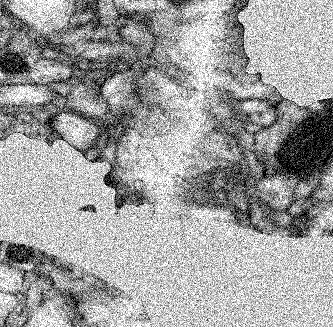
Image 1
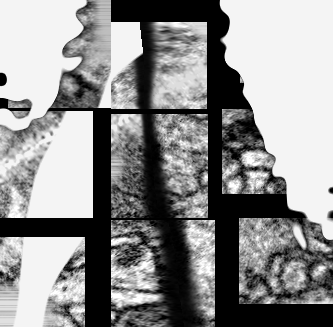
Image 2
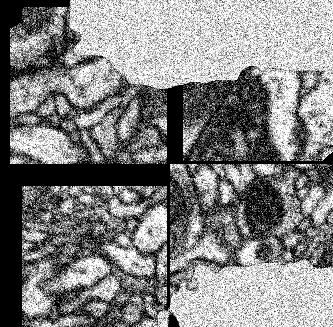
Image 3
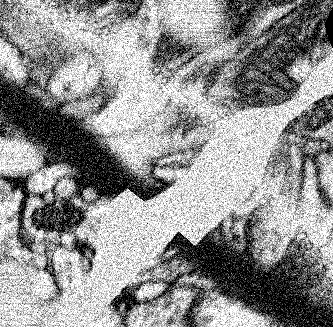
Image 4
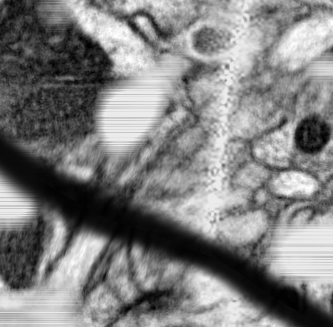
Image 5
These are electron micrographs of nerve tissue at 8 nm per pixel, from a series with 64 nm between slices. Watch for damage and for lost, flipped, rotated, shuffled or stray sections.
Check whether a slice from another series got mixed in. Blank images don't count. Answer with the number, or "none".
2

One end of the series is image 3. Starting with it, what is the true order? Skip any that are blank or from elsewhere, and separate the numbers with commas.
3, 5, 1, 4

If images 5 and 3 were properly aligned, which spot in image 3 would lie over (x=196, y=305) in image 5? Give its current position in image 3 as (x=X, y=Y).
(x=63, y=22)

